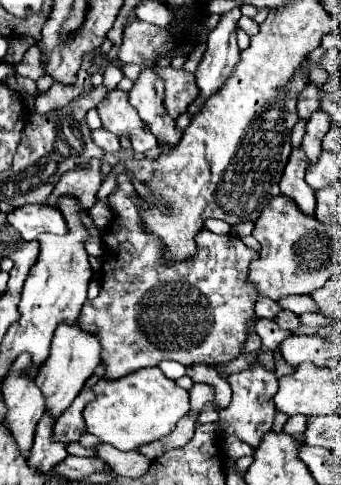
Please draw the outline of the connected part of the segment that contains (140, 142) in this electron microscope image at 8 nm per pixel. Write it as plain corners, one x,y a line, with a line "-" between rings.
110,91
96,109
100,113
102,127
116,135
130,135
132,149
136,153
146,153
148,149
158,147
156,137
142,129
142,119
138,117
138,111
128,103
126,91

